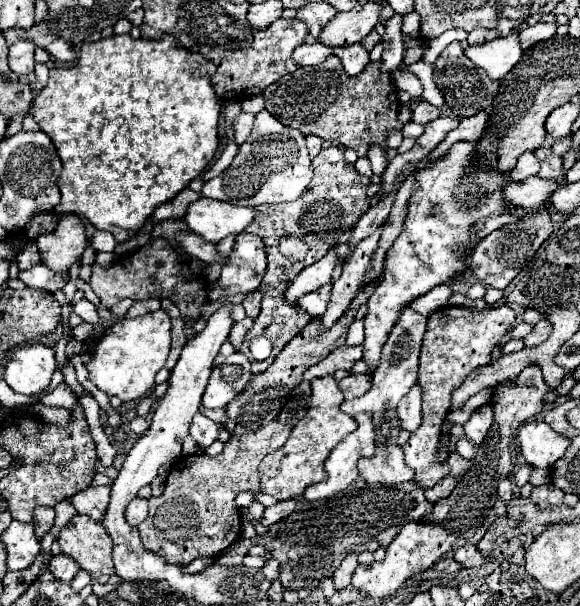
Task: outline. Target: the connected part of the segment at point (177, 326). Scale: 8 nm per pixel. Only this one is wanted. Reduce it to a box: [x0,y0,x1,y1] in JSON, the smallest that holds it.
[162,298,184,370]

